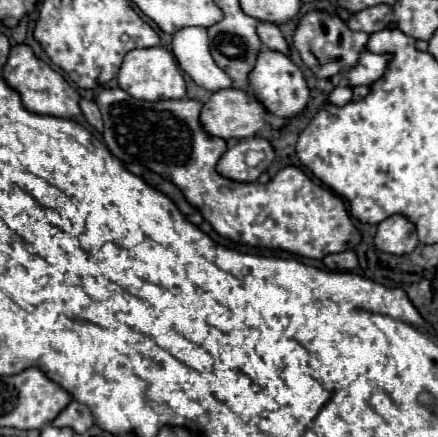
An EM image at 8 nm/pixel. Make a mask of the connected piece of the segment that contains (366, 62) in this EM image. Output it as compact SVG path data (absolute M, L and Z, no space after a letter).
M363 52L363 56L359 56L359 64L355 64L355 68L347 70L347 82L349 86L359 86L359 84L373 84L375 80L379 80L387 68L389 56L381 56L381 54L371 54L371 52Z

